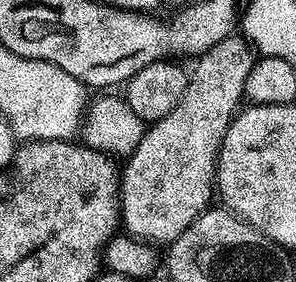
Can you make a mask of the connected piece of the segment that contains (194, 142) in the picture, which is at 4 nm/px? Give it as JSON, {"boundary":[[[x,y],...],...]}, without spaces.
{"boundary":[[[232,33],[216,41],[212,49],[193,60],[194,68],[191,66],[188,71],[190,80],[184,89],[184,97],[176,101],[176,109],[143,130],[140,145],[136,145],[134,152],[125,160],[126,167],[124,163],[120,171],[120,223],[135,239],[168,245],[211,206],[210,194],[213,196],[216,191],[218,150],[222,147],[226,130],[230,128],[231,119],[239,110],[238,102],[243,102],[246,82],[255,62],[255,52],[241,34]]]}

